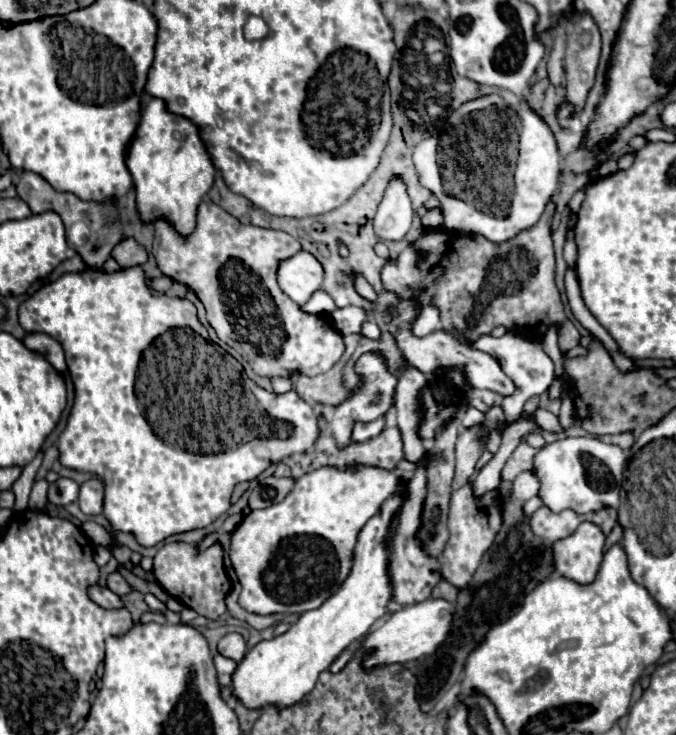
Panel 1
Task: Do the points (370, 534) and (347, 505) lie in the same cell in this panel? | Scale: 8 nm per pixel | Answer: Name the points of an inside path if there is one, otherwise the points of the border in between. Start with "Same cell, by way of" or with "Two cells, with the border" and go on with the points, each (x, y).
Two cells, with the border (344, 582), (348, 574), (350, 574), (354, 548), (360, 530), (372, 516), (378, 513), (380, 506), (386, 501), (388, 496), (401, 490), (401, 485)

